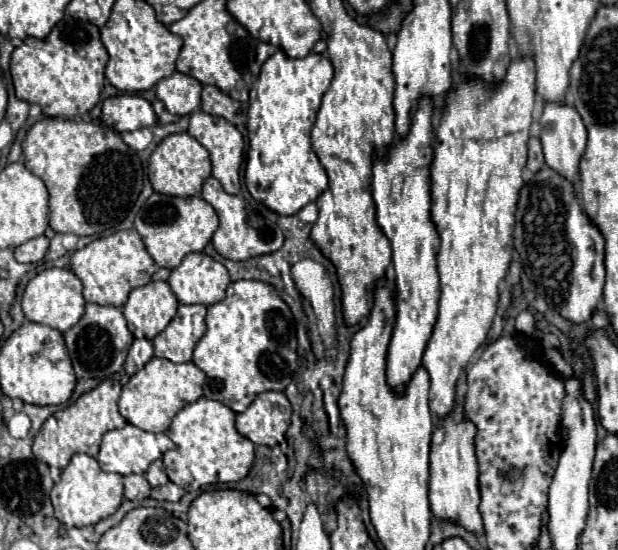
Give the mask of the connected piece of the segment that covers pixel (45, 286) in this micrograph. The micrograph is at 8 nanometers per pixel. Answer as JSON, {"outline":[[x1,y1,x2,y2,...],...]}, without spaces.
{"outline":[[48,268,40,272,26,284,24,298,22,298,22,310,28,320,46,324,60,332,66,332,80,320,80,316,84,314,84,306,86,300,82,296,82,282,70,268]]}

